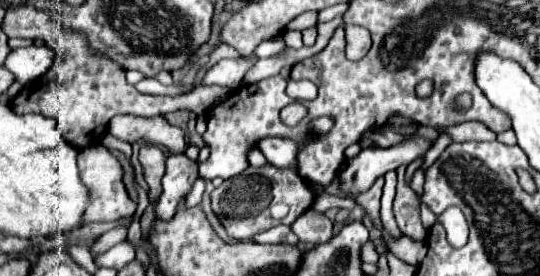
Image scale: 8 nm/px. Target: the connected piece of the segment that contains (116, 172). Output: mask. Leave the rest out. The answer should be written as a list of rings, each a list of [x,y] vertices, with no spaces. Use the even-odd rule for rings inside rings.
[[[94,144],[94,146],[88,146],[86,150],[80,150],[78,168],[80,168],[82,182],[90,190],[90,204],[86,206],[82,216],[84,222],[112,222],[136,212],[136,204],[130,200],[126,186],[122,182],[122,166],[108,148],[104,148],[102,144]]]

